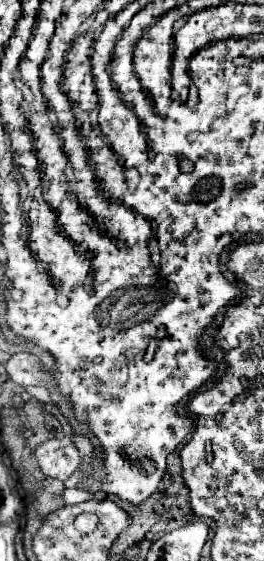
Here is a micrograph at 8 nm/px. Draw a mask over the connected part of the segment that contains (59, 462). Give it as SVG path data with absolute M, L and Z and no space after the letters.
M57 415L60 423L64 427L65 436L61 439L52 439L36 448L36 458L40 462L40 468L46 476L66 480L74 474L81 463L81 457L74 446L68 421Z

